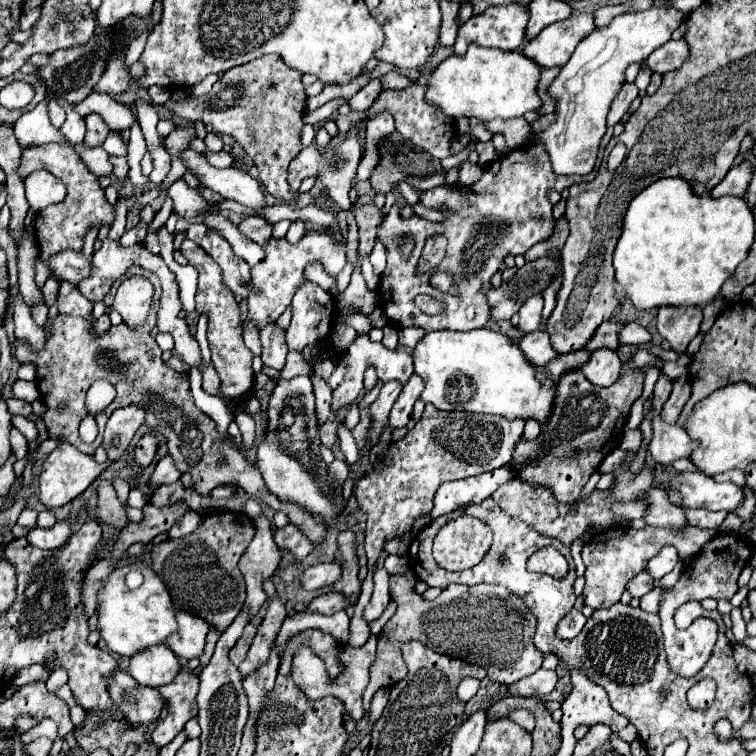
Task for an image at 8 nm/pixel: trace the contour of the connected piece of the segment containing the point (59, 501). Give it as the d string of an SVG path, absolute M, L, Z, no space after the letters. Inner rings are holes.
M62 441L42 463L42 473L40 473L40 501L44 503L44 507L48 509L58 509L62 505L66 505L68 501L72 501L74 497L78 497L80 493L86 491L86 487L110 465L110 461L106 461L104 465L98 465L94 461L94 457L88 457L84 453L80 453L74 445L68 445L66 441Z

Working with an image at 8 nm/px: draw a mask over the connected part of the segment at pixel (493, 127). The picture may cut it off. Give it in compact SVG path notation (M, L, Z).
M523 117L507 120L498 118L485 122L484 125L492 134L503 133L511 150L526 145L533 133L529 123Z

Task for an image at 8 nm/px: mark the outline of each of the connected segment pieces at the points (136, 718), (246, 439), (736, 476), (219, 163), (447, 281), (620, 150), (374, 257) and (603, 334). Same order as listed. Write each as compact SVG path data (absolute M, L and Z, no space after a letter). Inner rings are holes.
M116 669L108 679L108 695L132 725L150 725L160 717L162 697L158 689L138 685L126 671Z
M245 412L235 416L235 421L242 435L244 449L248 449L256 436L256 427L253 417Z
M726 471L726 473L720 473L720 475L716 475L716 481L732 481L732 483L736 483L736 485L740 485L740 487L746 487L746 481L744 481L744 473L742 471Z
M208 151L208 153L204 153L204 157L206 157L208 163L214 165L214 167L230 167L230 165L234 163L234 157L232 157L230 153L226 153L226 151L220 151L220 153Z
M446 271L434 273L434 275L430 277L430 285L432 285L434 289L438 289L438 291L444 291L444 293L450 293L450 295L458 295L458 291L456 291L456 287L454 287L452 275L446 273Z
M619 143L616 146L614 146L614 148L609 154L607 168L616 170L625 158L626 158L626 147L624 144Z
M376 238L375 246L368 257L374 273L381 276L386 267L386 251L379 239Z
M604 321L604 325L600 325L594 333L594 337L590 339L590 343L586 345L586 351L596 351L596 349L612 349L616 351L620 347L620 341L618 341L618 333L624 325L622 323L616 323L616 321Z

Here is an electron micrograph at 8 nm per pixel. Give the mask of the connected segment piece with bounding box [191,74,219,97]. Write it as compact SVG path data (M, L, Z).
M211 74L202 80L200 83L197 83L191 88L191 93L195 97L203 96L209 93L216 81L219 79L217 74Z

